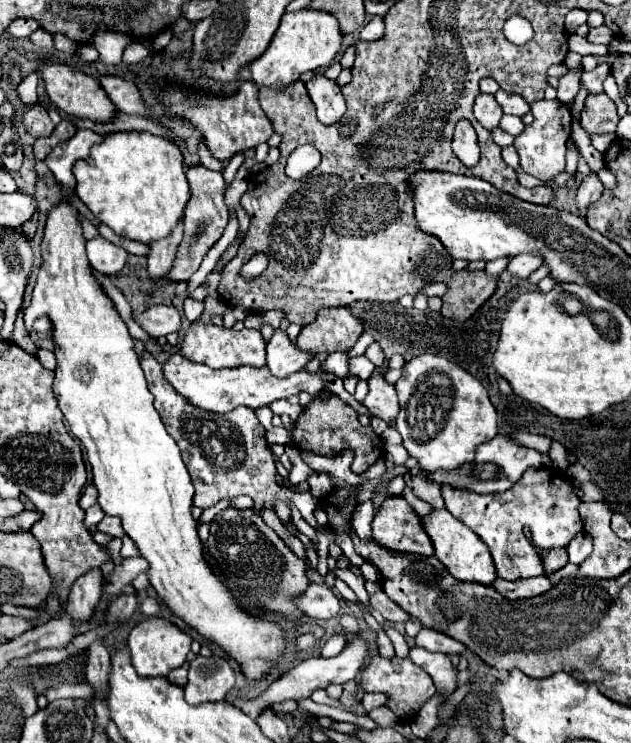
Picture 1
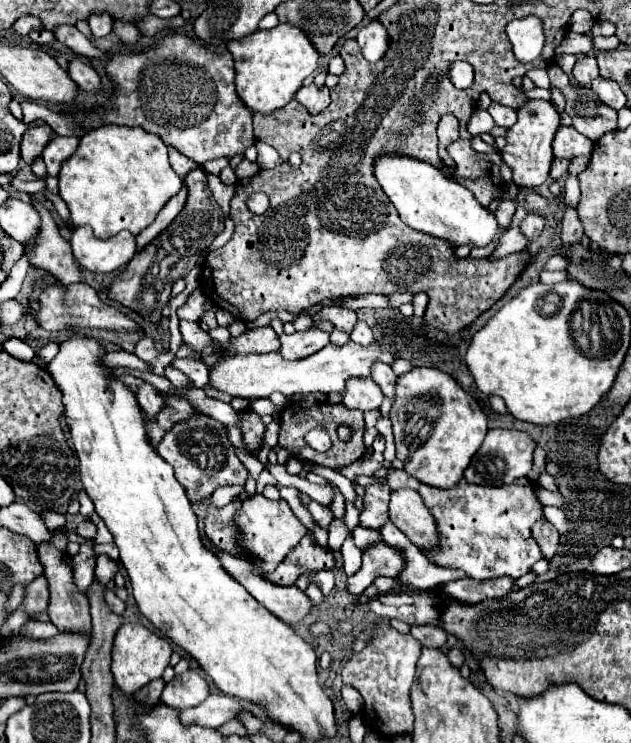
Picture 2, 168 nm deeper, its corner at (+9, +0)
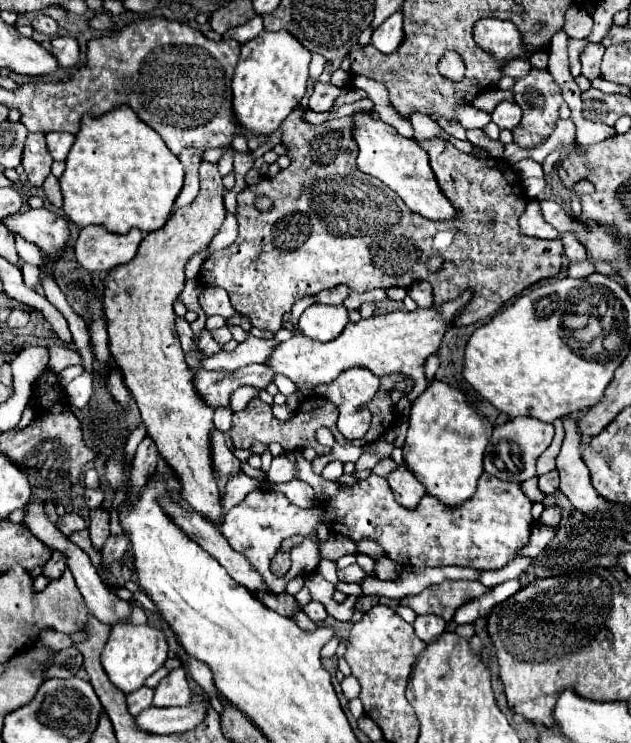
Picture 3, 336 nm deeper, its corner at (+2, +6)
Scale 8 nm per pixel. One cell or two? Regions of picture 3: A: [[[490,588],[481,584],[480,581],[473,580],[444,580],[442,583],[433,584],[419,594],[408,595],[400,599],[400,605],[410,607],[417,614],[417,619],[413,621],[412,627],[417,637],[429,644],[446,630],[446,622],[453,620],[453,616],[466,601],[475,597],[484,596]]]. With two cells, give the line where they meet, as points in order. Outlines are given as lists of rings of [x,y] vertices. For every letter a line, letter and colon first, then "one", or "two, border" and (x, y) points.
A: two, border (417, 615), (432, 613), (441, 616), (446, 621)

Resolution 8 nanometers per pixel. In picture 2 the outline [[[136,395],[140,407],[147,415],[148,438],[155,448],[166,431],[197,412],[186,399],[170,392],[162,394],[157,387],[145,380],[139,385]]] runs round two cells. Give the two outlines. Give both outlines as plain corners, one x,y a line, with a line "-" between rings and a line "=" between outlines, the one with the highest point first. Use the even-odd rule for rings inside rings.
143,380
143,383
139,385
137,392
137,400
140,403
140,407
144,410
144,414
147,415
152,422
157,420
157,415
165,409
167,402
165,402
165,394
162,394
157,387
147,383
=
170,392
165,393
165,402
167,402
167,406
157,415
158,419
155,422
147,418
148,438
155,448
157,448
157,443
160,443
161,437
166,431
179,421
186,421
197,412
197,409
194,409
186,399

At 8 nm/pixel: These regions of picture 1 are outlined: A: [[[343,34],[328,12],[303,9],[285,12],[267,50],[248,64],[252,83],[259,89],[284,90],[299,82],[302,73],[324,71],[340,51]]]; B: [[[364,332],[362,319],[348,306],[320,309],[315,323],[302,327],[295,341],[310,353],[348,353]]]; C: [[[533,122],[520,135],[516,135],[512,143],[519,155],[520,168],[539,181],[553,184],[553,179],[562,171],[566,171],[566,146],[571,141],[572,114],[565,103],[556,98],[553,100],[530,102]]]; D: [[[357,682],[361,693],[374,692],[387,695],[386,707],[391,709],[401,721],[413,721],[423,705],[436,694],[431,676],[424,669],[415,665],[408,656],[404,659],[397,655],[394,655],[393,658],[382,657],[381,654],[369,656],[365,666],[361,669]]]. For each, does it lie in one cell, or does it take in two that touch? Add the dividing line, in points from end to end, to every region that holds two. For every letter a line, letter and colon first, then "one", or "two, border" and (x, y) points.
A: one
B: one
C: one
D: one

